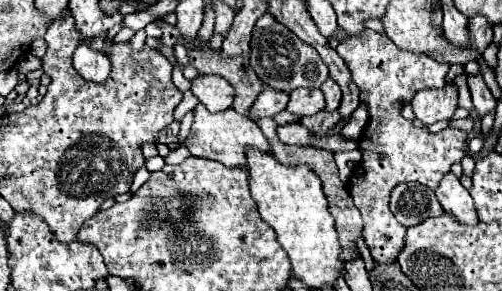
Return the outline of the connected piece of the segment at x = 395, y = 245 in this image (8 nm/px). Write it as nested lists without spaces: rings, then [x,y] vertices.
[[[363,29],[363,35],[345,37],[339,43],[337,53],[351,69],[353,81],[361,89],[361,99],[369,111],[369,123],[359,137],[359,151],[363,157],[349,177],[349,195],[365,221],[363,241],[369,247],[371,257],[379,265],[393,263],[403,249],[407,231],[399,221],[395,221],[395,215],[391,215],[389,209],[389,195],[393,187],[415,181],[429,189],[437,189],[451,165],[459,163],[467,155],[469,135],[463,129],[449,127],[433,135],[423,127],[413,127],[413,123],[401,115],[403,99],[413,99],[413,95],[425,87],[443,87],[451,65],[439,63],[431,55],[407,53],[395,47],[387,35],[371,29]]]

